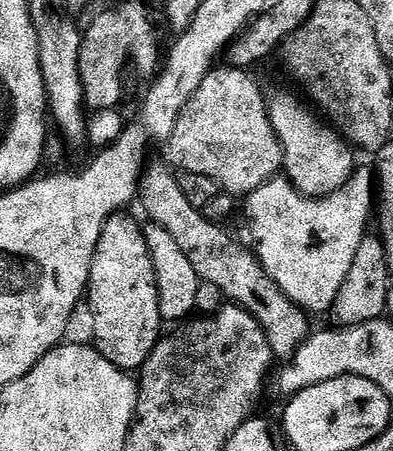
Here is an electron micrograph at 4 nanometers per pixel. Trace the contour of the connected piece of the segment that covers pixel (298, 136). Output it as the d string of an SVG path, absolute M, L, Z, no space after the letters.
M278 93L274 98L271 96L268 101L270 123L282 148L282 169L286 180L295 191L306 197L327 197L353 175L355 150L341 133L331 128L309 104L306 105L301 105L290 93Z

